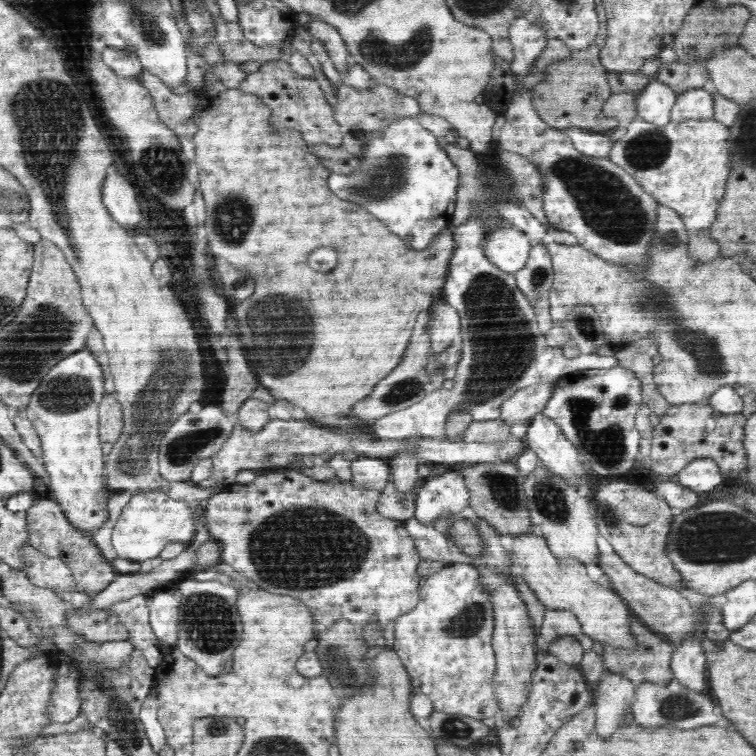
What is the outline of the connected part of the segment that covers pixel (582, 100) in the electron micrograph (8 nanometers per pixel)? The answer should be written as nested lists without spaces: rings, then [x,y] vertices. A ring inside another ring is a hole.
[[[592,43],[586,50],[570,50],[569,59],[564,59],[550,66],[544,74],[544,80],[535,84],[532,88],[532,104],[536,112],[546,124],[552,128],[566,131],[572,127],[607,133],[623,122],[606,118],[602,112],[602,106],[611,94],[611,88],[606,79],[607,70],[600,62],[601,48]]]

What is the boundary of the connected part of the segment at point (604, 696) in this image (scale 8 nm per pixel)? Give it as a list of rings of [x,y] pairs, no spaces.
[[[605,672],[591,704],[596,707],[596,729],[602,738],[610,738],[624,722],[626,710],[632,708],[636,686],[625,676]]]

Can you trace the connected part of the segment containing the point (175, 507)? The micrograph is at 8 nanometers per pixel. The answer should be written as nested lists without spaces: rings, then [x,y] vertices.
[[[142,492],[131,496],[124,506],[111,535],[118,558],[142,562],[147,558],[160,556],[162,549],[169,542],[190,544],[196,532],[196,522],[193,514],[203,519],[201,509],[191,511],[184,501],[176,501],[166,496],[164,492]]]

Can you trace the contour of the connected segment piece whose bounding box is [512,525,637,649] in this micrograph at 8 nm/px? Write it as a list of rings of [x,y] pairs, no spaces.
[[[532,525],[529,533],[513,537],[512,553],[517,570],[546,608],[572,612],[582,625],[582,633],[592,640],[599,640],[603,648],[612,645],[616,648],[633,649],[637,645],[631,632],[630,616],[633,614],[630,608],[612,588],[604,588],[590,579],[584,563],[572,557],[558,559],[548,548],[540,527]]]

